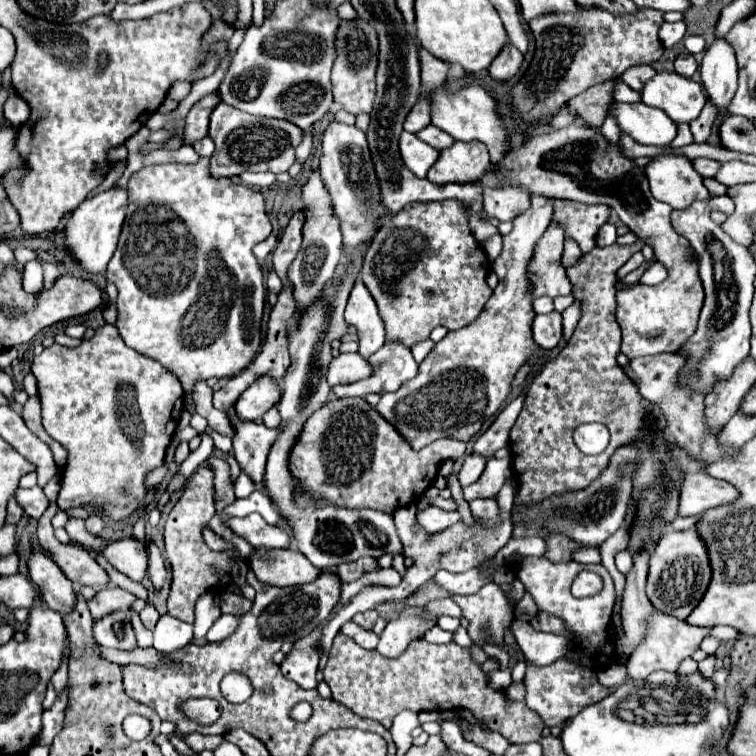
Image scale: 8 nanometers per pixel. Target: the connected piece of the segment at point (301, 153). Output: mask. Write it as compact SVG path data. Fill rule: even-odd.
M305 132L302 142L296 147L295 155L296 160L300 163L304 163L309 157L312 149L313 133Z

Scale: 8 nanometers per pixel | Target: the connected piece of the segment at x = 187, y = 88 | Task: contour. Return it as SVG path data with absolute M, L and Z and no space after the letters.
M177 81L168 91L167 96L172 99L184 99L191 91L192 85L188 82Z

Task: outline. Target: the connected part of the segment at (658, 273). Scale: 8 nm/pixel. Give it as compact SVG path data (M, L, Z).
M656 262L656 264L652 264L652 266L644 272L644 276L640 278L640 282L642 282L642 284L660 284L666 276L668 276L668 274L666 274L666 266L660 264L660 262Z

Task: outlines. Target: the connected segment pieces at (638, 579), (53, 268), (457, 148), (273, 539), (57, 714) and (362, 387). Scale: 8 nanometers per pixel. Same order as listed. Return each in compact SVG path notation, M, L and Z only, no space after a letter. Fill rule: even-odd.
M650 546L644 550L644 554L634 554L634 566L626 574L626 588L622 598L622 628L624 636L614 642L616 654L628 654L632 648L636 648L644 640L644 620L648 620L648 614L652 614L654 606L644 594L646 586L646 574L648 574L648 558L654 548Z
M40 262L40 264L42 264L42 268L44 268L44 288L50 288L52 282L54 282L56 278L60 278L58 266L56 266L56 264L44 264L44 262Z
M456 140L450 148L440 150L440 158L432 164L426 178L434 184L476 182L482 178L488 164L490 154L482 142Z
M250 514L244 518L228 518L224 526L234 534L244 538L252 546L268 546L268 548L288 548L290 538L282 526L270 526L260 514Z
M64 688L58 696L56 702L52 704L52 708L48 708L42 716L42 730L40 736L36 740L36 744L46 744L50 746L54 736L60 732L60 726L64 724L64 710L68 706L68 688Z
M388 342L384 344L376 354L368 358L372 366L372 378L364 378L360 382L334 386L332 394L336 398L348 398L348 396L366 396L370 392L386 394L396 392L404 382L412 380L418 374L418 362L414 360L410 348Z

